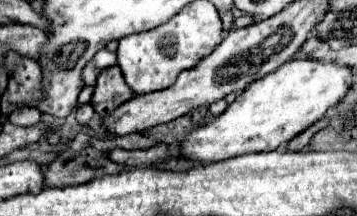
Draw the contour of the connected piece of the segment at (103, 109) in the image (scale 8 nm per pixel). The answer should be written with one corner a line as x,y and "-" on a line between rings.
113,65
113,67
99,73
95,93
91,97
91,105
93,105
93,109
99,117
107,117
119,105
129,101
131,97
135,97
135,93
125,83
125,79
121,75
121,69
117,65

